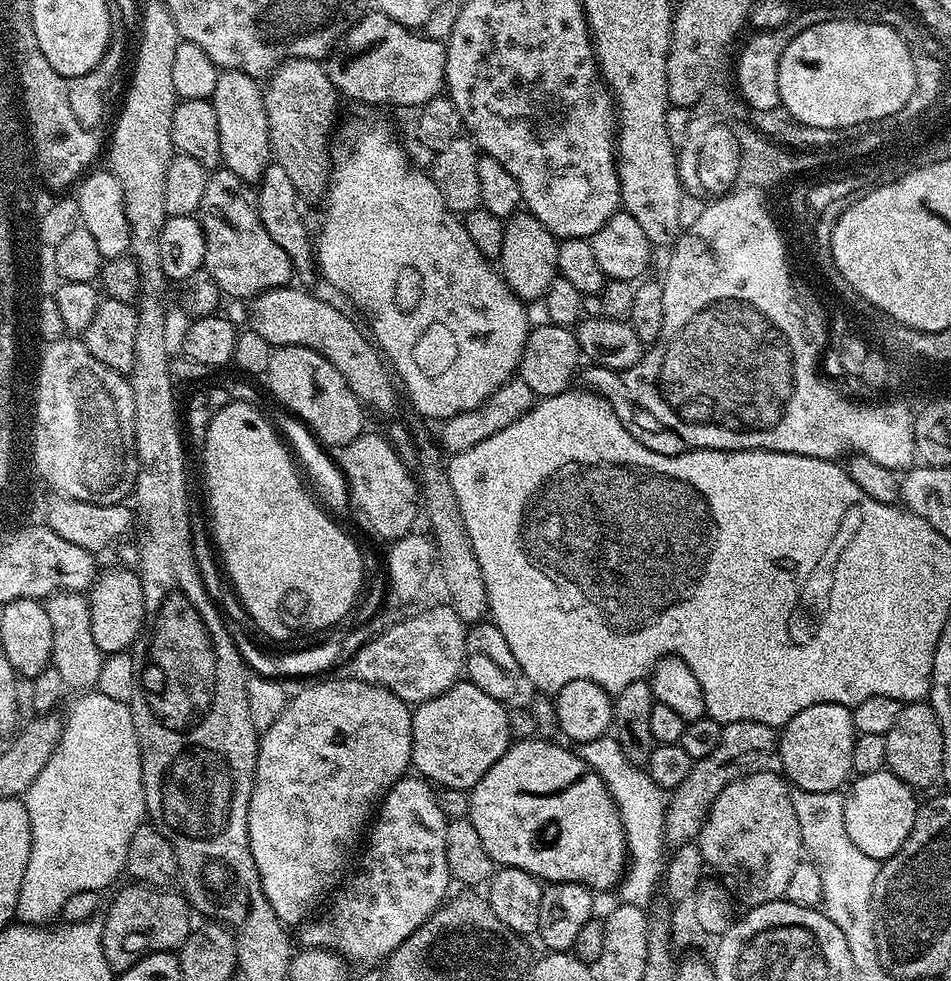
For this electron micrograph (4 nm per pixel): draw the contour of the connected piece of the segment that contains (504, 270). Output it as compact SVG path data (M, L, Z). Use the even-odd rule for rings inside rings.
M527 210L517 211L504 220L502 250L498 257L498 271L520 300L539 301L548 291L550 282L556 279L556 259L558 258L558 240L534 218ZM500 263L500 264L499 264Z

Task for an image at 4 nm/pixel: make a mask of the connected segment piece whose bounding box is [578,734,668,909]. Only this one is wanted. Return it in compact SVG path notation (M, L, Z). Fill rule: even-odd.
M610 734L598 739L588 740L579 745L578 754L588 766L603 778L612 799L619 810L620 821L623 822L624 838L627 842L629 858L626 869L618 885L619 901L623 904L649 907L652 894L660 882L662 874L662 846L664 847L665 814L667 797L663 788L659 787L647 774L645 769L636 766L626 758L621 744Z

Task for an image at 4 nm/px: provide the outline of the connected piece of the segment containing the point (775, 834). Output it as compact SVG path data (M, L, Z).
M772 771L730 782L714 798L698 837L705 865L721 872L716 874L731 885L737 897L744 896L748 906L787 897L790 878L794 878L794 870L802 862L800 823L798 814L794 814L790 784L779 771Z

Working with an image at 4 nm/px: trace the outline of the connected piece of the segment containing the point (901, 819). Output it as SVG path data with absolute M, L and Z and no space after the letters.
M887 770L857 775L847 785L844 796L846 834L862 854L878 862L889 860L906 842L914 826L918 807L917 793Z

